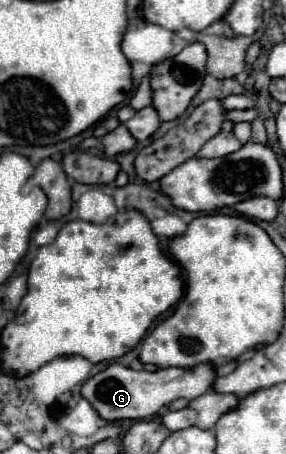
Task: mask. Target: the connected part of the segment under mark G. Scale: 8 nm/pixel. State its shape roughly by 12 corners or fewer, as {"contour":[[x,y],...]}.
{"contour":[[119,363],[81,387],[105,421],[145,419],[197,399],[211,365],[135,371]]}

